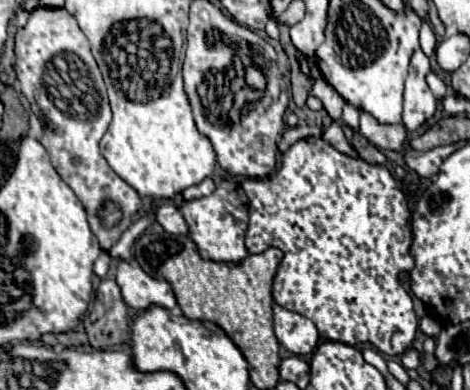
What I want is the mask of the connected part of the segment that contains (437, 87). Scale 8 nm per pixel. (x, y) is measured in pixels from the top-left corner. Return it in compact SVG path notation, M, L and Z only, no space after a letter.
M431 73L431 75L427 77L427 83L429 83L429 87L431 87L431 91L433 91L433 95L435 95L437 99L443 99L443 97L445 97L447 85L445 85L435 73Z

